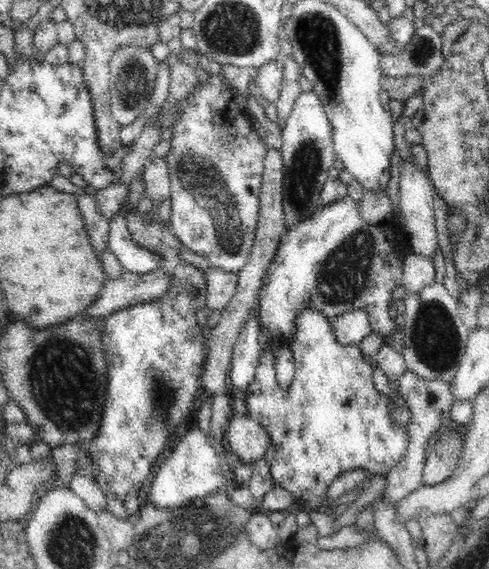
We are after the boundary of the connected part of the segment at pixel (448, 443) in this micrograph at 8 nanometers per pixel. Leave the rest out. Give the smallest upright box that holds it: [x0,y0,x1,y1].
[422,426,463,486]

